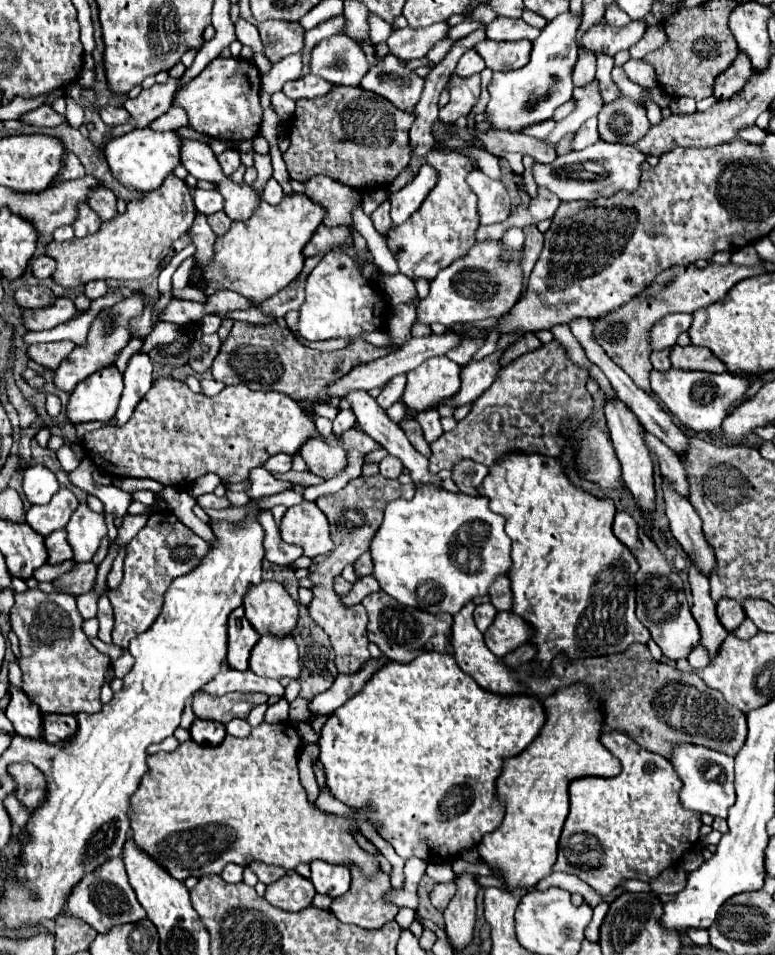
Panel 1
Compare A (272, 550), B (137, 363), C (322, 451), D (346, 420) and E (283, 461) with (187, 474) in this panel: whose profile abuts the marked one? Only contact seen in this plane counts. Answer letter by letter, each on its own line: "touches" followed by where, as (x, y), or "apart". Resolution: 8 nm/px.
A: apart
B: touches (134, 408)
C: touches (322, 441)
D: touches (343, 431)
E: touches (276, 453)

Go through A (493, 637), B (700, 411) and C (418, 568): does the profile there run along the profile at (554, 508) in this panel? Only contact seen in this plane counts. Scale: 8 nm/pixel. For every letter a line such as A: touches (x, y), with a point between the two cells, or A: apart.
A: touches (528, 622)
B: apart
C: touches (504, 529)

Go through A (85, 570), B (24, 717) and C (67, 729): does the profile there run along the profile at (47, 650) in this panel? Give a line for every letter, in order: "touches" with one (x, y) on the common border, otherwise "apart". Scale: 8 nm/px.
A: touches (68, 592)
B: touches (33, 701)
C: touches (59, 713)

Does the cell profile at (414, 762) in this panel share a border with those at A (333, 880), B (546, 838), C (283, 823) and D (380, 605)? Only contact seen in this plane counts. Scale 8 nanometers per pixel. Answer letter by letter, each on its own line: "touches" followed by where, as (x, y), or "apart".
A: apart
B: touches (500, 770)
C: touches (368, 810)
D: touches (419, 655)

